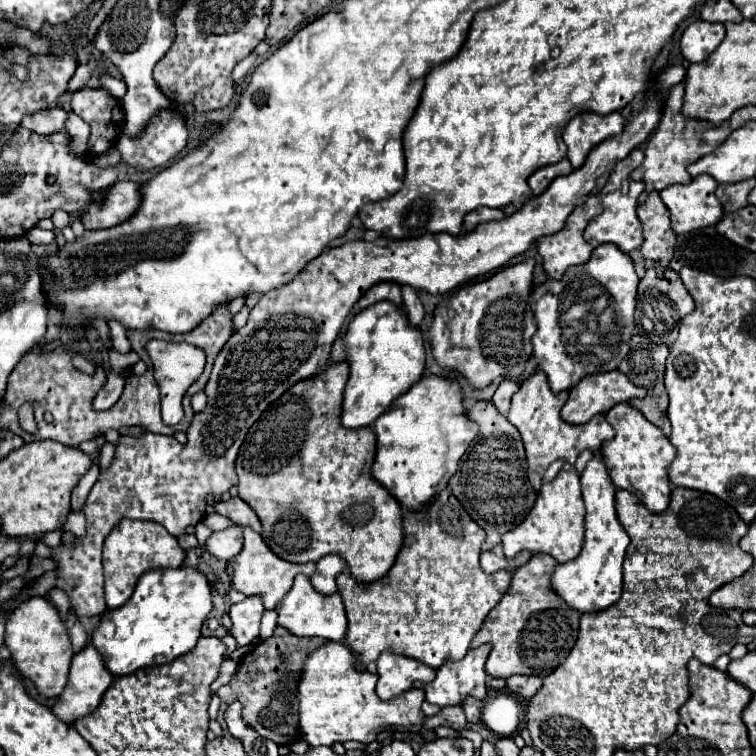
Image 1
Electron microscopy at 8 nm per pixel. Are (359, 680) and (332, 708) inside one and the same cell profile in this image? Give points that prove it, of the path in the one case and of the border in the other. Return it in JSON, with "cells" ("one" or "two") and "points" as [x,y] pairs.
{"cells":"one","points":[[348,693]]}

